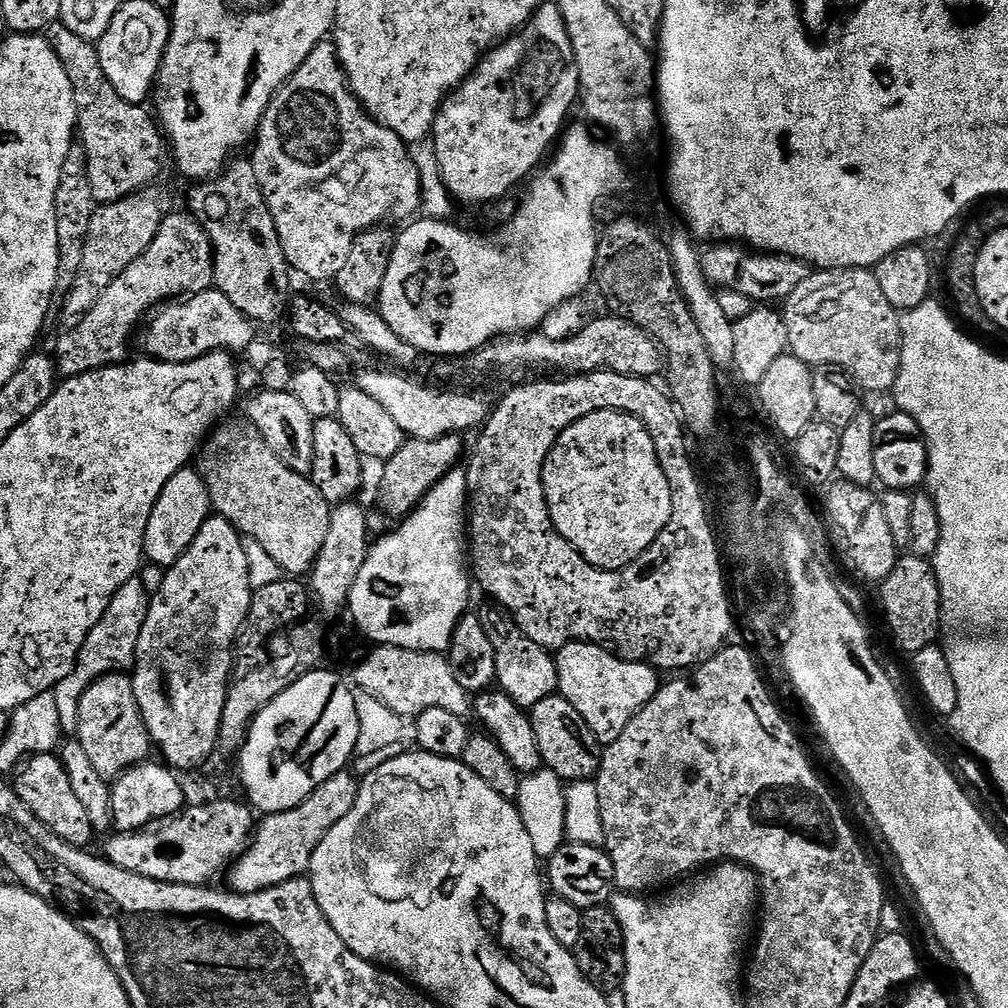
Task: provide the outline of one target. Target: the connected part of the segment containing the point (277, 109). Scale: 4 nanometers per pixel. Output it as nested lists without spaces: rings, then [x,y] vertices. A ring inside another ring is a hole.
[[[321,42],[314,51],[306,58],[306,62],[302,62],[299,70],[280,87],[280,91],[276,93],[275,98],[270,102],[270,106],[264,115],[264,121],[258,129],[258,139],[256,144],[256,156],[254,155],[254,163],[257,172],[261,176],[261,184],[268,197],[268,205],[272,211],[272,217],[276,223],[276,229],[280,235],[280,241],[284,244],[284,252],[290,258],[292,268],[302,270],[309,275],[312,282],[318,280],[331,281],[340,273],[342,266],[346,266],[346,258],[350,258],[350,250],[352,243],[361,236],[362,233],[368,231],[369,228],[375,228],[383,225],[392,211],[396,211],[400,216],[415,217],[421,211],[423,201],[423,173],[414,161],[408,157],[409,145],[399,135],[392,126],[385,126],[383,123],[375,124],[371,120],[373,117],[366,111],[365,105],[359,96],[352,91],[348,77],[344,71],[344,65],[340,62],[340,53],[335,43]]]

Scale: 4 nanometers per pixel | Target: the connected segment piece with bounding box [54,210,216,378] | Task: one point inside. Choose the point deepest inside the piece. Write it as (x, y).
(181, 261)

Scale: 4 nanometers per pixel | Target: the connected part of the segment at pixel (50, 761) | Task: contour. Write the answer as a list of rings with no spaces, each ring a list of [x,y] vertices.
[[[56,754],[33,755],[32,760],[20,772],[20,777],[14,780],[14,787],[18,795],[22,797],[31,811],[31,815],[48,828],[53,828],[61,837],[61,841],[77,846],[84,846],[92,836],[94,822],[88,816],[86,806],[82,804],[82,798],[74,794],[74,786],[68,777],[68,771],[64,768],[63,759]]]

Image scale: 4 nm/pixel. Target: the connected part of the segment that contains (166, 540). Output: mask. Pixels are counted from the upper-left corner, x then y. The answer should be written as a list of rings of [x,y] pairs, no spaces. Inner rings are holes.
[[[189,466],[182,469],[162,490],[158,502],[152,511],[148,523],[147,536],[144,539],[144,555],[150,561],[163,566],[171,566],[182,553],[194,542],[198,530],[208,520],[214,508],[214,497],[208,490],[203,475]]]

